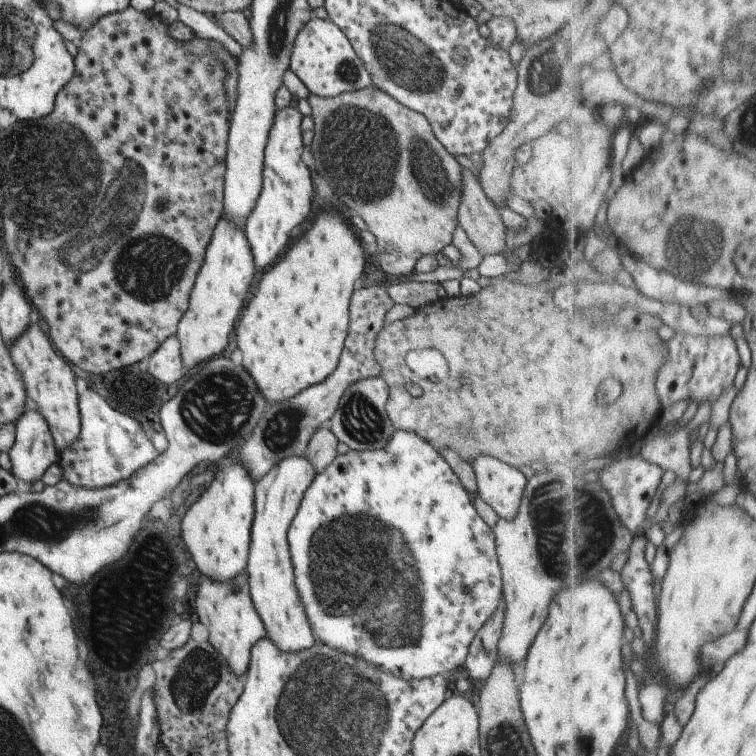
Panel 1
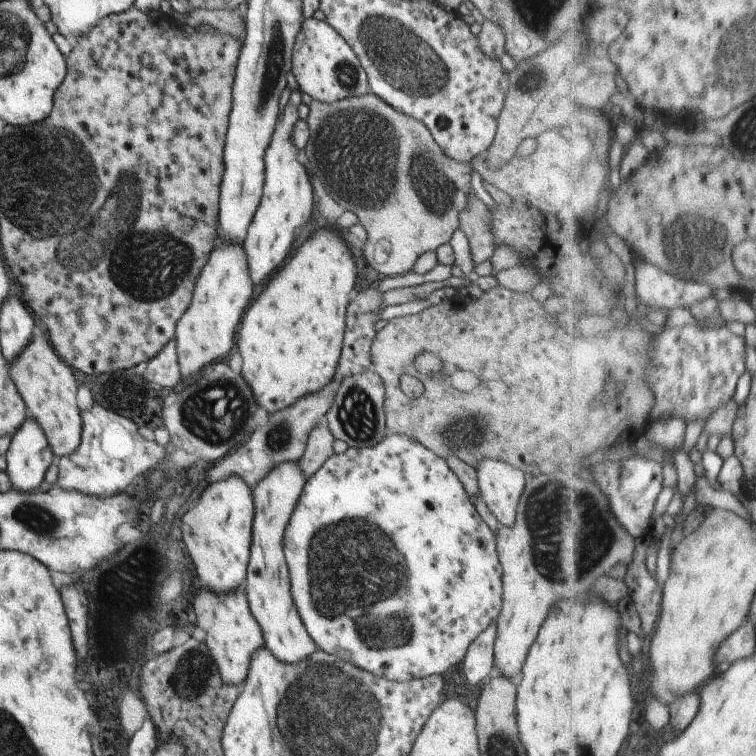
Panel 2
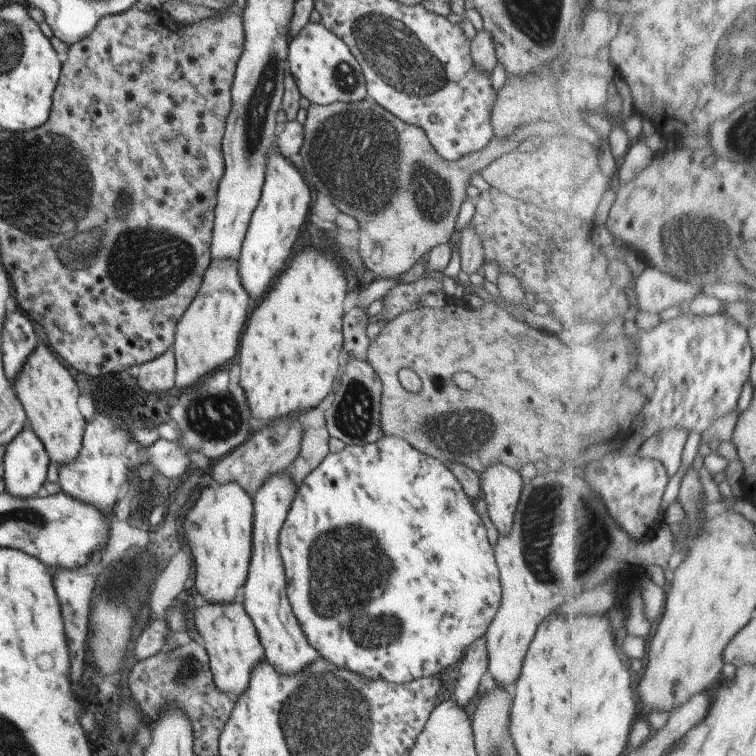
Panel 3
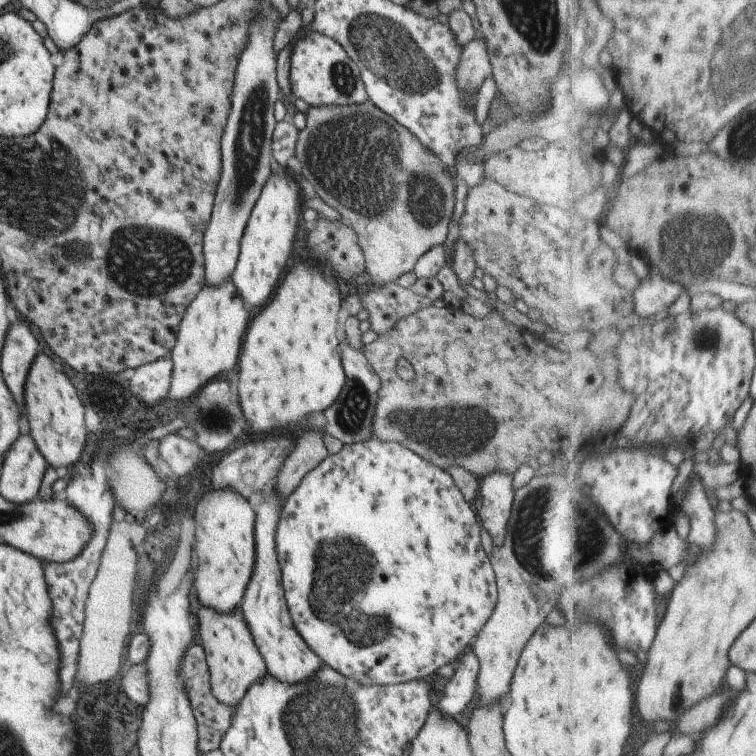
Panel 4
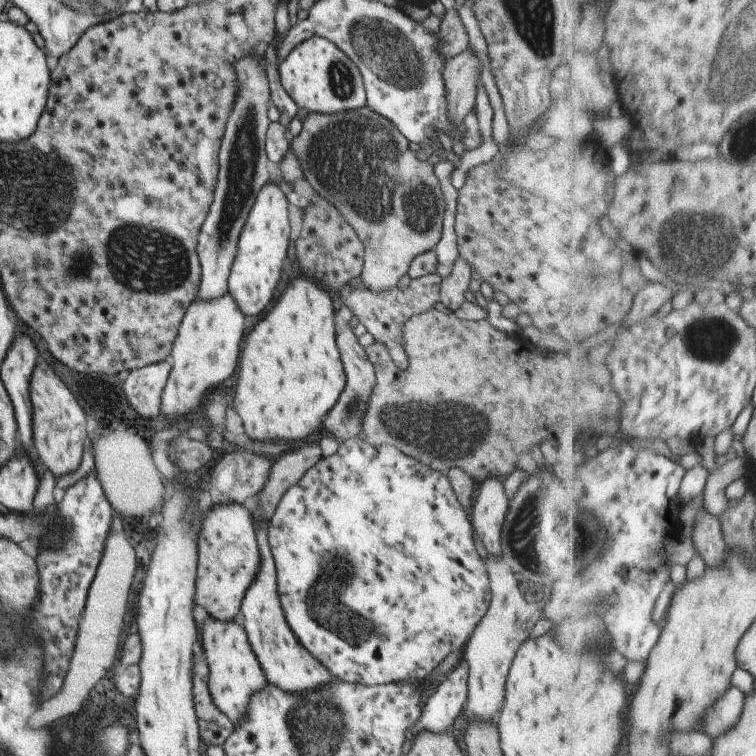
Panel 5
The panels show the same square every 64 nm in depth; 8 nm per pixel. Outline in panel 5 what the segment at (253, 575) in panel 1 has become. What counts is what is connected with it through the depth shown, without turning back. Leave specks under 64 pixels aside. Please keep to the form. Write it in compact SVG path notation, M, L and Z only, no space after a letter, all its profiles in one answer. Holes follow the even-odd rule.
M259 521L255 528L255 536L259 551L259 566L254 579L244 592L238 610L238 620L247 635L253 654L263 669L266 682L290 693L319 689L333 682L334 678L328 670L307 652L306 648L292 634L285 622L278 599L275 578L275 563L268 544L268 524Z

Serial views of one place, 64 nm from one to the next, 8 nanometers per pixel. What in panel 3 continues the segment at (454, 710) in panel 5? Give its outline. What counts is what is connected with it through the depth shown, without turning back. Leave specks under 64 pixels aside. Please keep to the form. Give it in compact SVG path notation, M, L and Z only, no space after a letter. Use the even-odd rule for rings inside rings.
M483 636L476 638L459 660L457 684L453 688L453 700L463 708L473 698L479 686L479 678L488 671L488 656Z

